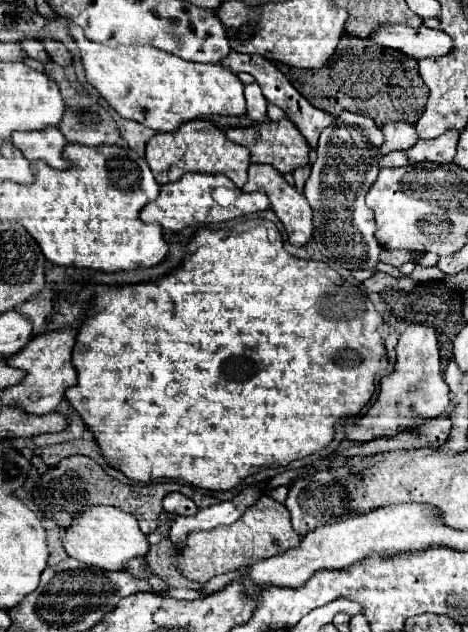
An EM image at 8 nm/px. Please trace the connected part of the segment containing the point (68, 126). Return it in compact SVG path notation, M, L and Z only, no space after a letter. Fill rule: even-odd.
M55 62L45 64L45 72L59 84L59 88L61 88L61 92L63 92L67 110L65 110L65 116L63 116L63 120L61 120L61 124L59 124L59 130L63 132L63 136L65 136L69 142L77 142L77 144L85 144L85 146L103 146L103 144L111 146L111 144L117 144L117 142L119 142L121 134L119 134L119 128L117 128L115 120L111 118L111 114L109 114L97 100L93 100L93 98L89 100L89 96L77 94L77 92L69 86L69 82L65 80L63 68L57 66Z

